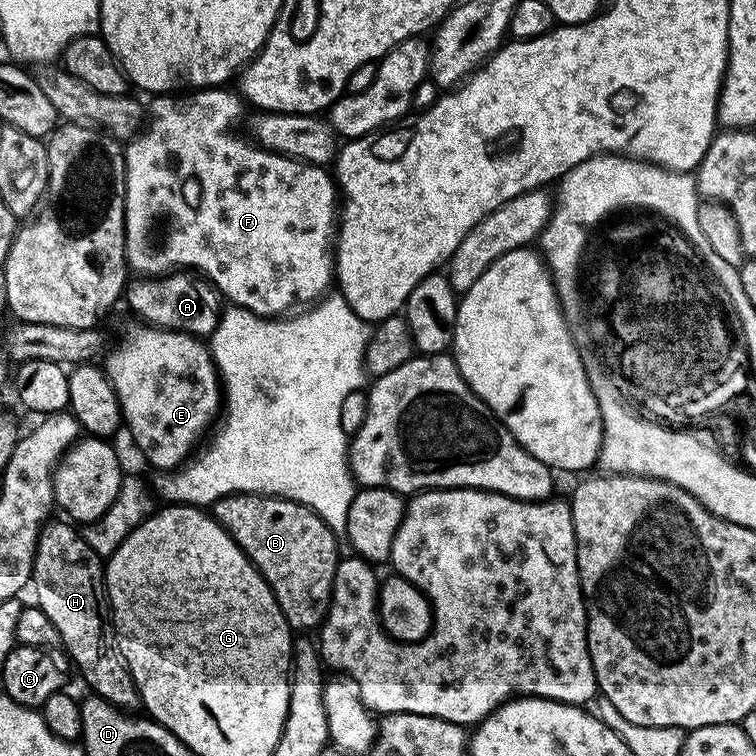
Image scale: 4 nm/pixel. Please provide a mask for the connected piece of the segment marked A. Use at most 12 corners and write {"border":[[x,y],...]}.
{"border":[[177,270],[127,285],[145,325],[211,337],[222,297]]}

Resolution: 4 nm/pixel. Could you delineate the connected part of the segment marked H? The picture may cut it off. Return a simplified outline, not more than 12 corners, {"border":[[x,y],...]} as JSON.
{"border":[[67,519],[34,554],[34,604],[91,695],[141,707],[106,564]]}

